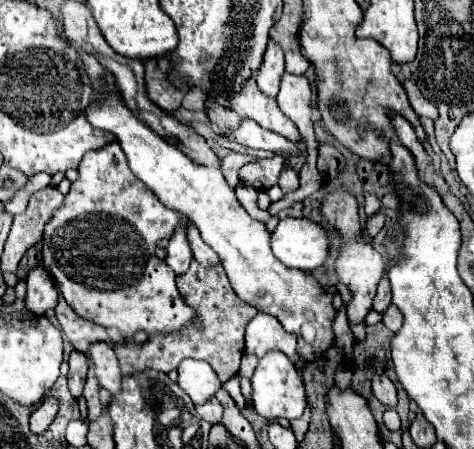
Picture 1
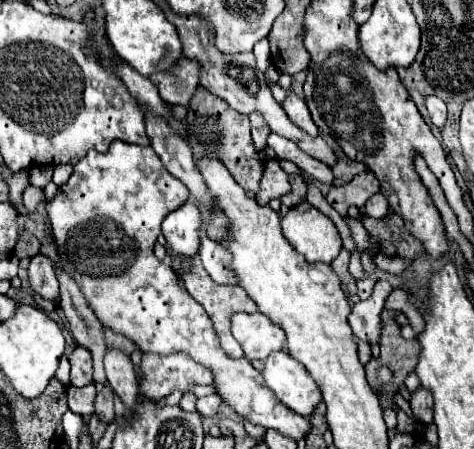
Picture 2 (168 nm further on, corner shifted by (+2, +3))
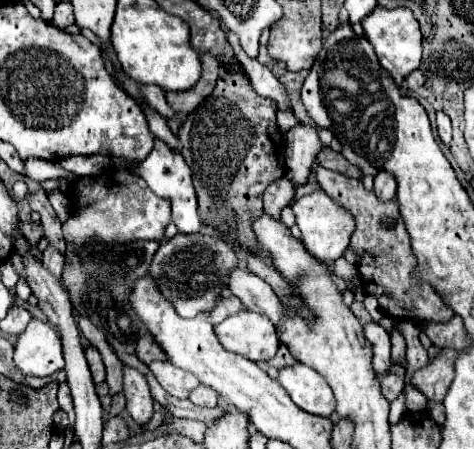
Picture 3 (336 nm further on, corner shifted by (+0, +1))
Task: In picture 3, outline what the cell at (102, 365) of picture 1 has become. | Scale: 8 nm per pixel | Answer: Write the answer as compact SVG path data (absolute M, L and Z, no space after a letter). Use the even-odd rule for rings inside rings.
M124 365L124 397L126 397L126 411L138 425L146 425L154 413L152 409L152 395L146 383L146 377L134 369Z

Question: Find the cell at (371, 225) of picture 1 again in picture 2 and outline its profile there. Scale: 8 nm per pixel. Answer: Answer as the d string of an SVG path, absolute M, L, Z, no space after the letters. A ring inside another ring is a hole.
M382 191L374 193L370 199L368 199L368 205L364 205L364 211L368 217L372 219L382 219L386 213L388 213L388 199Z

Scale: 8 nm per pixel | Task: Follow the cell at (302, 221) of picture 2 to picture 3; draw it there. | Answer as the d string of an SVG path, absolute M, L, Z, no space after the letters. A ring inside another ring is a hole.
M314 191L310 195L304 195L302 199L292 203L292 211L296 215L296 225L302 231L302 243L304 249L326 263L334 263L342 257L344 249L350 245L350 235L354 231L354 219L350 219L348 211L342 211L324 191Z

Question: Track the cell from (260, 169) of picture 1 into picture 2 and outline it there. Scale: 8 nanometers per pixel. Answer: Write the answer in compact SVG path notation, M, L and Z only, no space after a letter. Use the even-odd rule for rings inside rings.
M276 159L266 163L264 169L264 177L260 181L260 191L256 195L256 203L258 205L268 205L272 199L280 199L282 195L290 193L290 181L288 175L284 173L284 169L280 167L280 163Z

